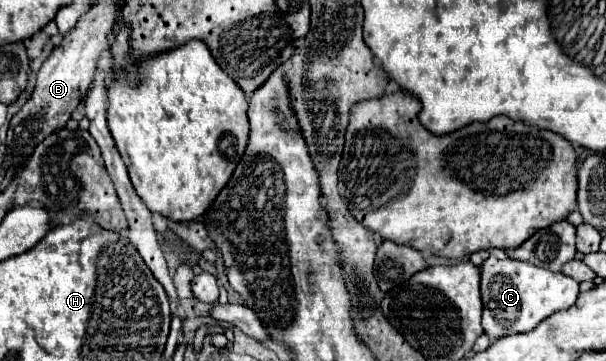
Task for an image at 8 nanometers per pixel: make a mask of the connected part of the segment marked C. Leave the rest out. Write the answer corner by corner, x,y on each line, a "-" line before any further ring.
492,255
482,265
480,289
484,301
482,327
484,333
490,337
490,343
508,333
532,331
540,321
544,321
552,313
572,307
578,297
578,283
564,273
552,273
530,263
514,259
496,259

